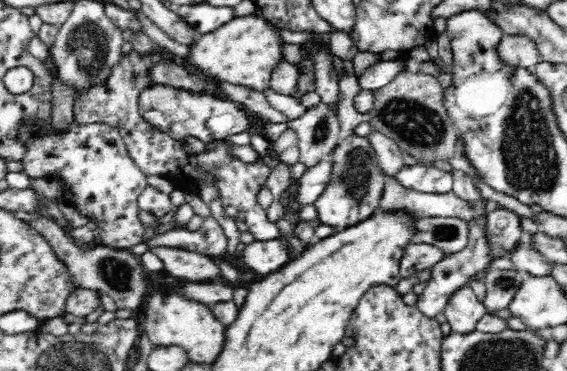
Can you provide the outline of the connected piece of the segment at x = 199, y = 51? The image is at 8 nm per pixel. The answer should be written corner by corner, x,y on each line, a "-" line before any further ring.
262,16
234,17
209,34
199,35
190,46
188,59
178,61
188,70
201,72
214,82
228,82
260,92
271,87
272,70
283,58
280,30

